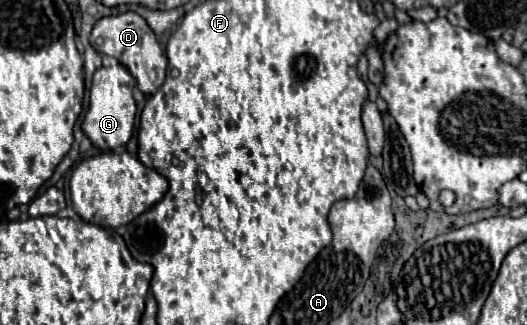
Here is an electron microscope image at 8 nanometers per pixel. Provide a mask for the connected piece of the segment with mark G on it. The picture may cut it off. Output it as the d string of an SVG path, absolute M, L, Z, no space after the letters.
M124 65L114 67L100 67L94 73L92 89L90 89L90 109L82 121L82 129L88 135L88 139L94 143L94 147L108 151L120 145L126 145L134 131L134 119L136 119L136 101L132 97L132 89L136 87L136 79L130 75L130 71Z

